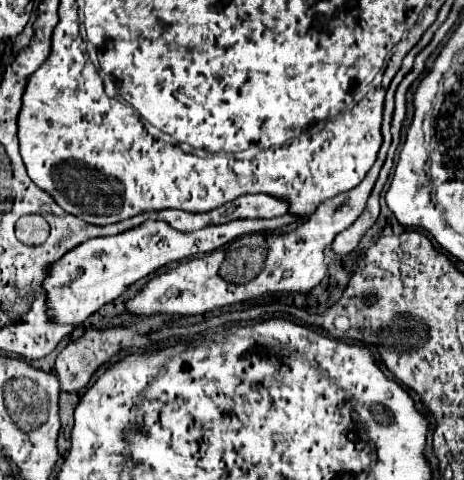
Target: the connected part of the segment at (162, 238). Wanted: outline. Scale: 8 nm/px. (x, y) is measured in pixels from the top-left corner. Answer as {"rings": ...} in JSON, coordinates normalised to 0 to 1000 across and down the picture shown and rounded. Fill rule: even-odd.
{"rings":[[[619,444],[588,456],[502,456],[481,469],[446,469],[416,485],[390,485],[356,460],[317,456],[304,469],[239,494],[200,494],[144,523],[127,544],[97,560],[93,602],[101,619],[101,660],[131,677],[170,677],[218,635],[256,619],[282,590],[338,565],[364,544],[399,540],[425,527],[450,527],[489,502],[541,485],[588,485],[644,460],[640,448]]]}

